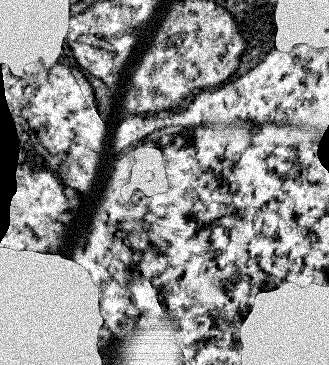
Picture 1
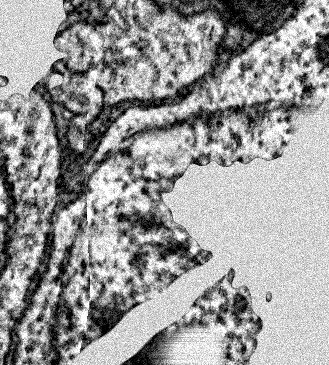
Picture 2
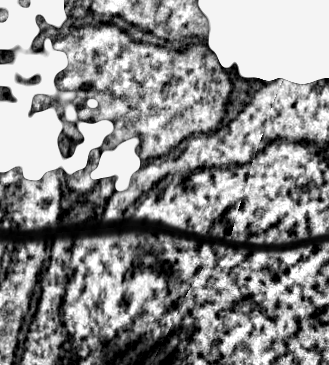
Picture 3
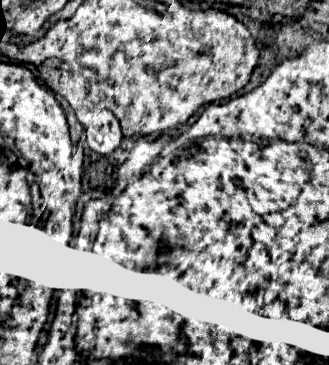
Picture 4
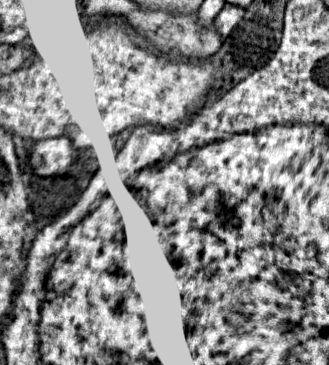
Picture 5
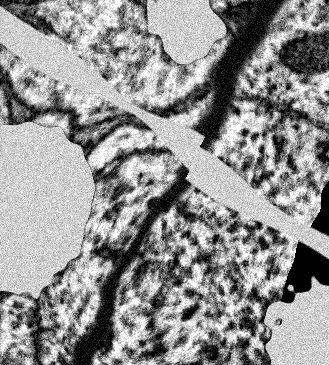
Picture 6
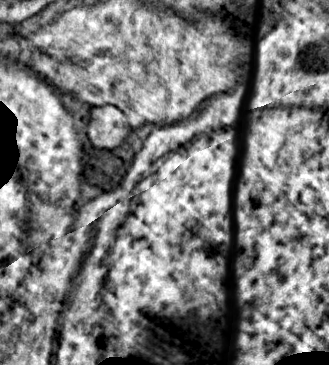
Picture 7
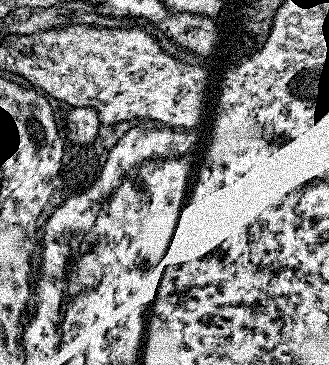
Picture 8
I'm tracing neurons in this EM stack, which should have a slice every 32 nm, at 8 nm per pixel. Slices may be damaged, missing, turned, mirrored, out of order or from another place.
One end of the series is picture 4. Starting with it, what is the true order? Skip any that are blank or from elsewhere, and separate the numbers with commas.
4, 1, 3, 7, 2, 6, 8, 5

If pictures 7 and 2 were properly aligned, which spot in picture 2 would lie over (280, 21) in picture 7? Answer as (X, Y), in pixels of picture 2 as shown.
(301, 12)

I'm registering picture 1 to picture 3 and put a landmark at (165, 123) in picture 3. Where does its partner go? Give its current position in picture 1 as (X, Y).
(166, 77)

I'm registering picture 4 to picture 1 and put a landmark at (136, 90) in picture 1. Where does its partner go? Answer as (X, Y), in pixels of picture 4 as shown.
(148, 108)

